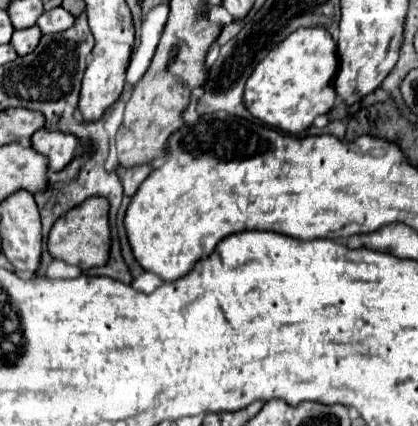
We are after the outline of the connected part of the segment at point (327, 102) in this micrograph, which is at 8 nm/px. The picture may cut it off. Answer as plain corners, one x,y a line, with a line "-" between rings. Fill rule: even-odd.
298,28
282,40
254,68
246,82
244,102
252,116
276,126
288,134
300,134
312,126
314,118
326,114
336,102
336,90
330,84
338,70
336,42
326,28

